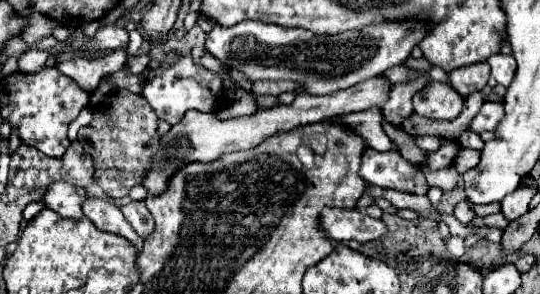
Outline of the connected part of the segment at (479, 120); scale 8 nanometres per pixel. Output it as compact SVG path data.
M486 101L480 109L480 113L472 119L470 123L470 131L474 133L484 133L484 131L494 131L496 125L502 121L504 117L504 105L502 103L492 103L492 101Z

